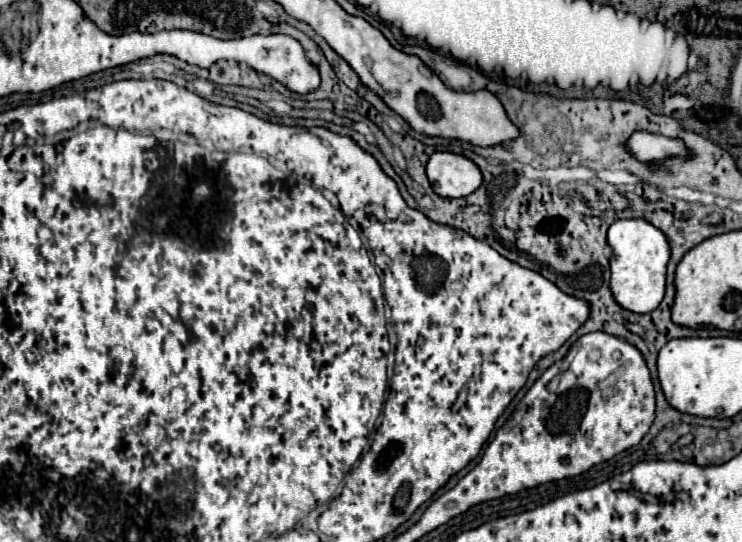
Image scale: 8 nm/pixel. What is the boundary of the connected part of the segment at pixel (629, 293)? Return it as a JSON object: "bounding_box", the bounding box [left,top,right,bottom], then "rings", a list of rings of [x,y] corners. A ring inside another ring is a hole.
{"bounding_box":[607,220,669,314],"rings":[[[615,220],[607,230],[607,244],[613,254],[609,258],[611,280],[609,288],[621,308],[637,314],[647,314],[659,306],[665,294],[665,266],[669,262],[669,244],[661,230],[647,220]]]}

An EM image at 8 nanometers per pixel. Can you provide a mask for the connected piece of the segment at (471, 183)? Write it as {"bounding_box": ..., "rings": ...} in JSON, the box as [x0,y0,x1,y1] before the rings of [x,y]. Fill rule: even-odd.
{"bounding_box":[427,152,483,198],"rings":[[[435,152],[429,158],[427,178],[435,194],[445,198],[469,196],[483,182],[479,168],[469,158],[451,152]]]}

